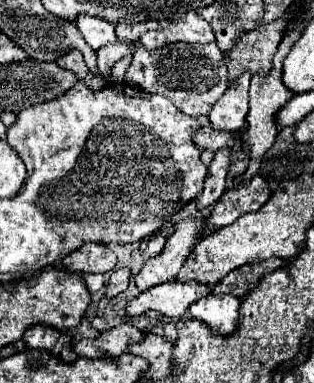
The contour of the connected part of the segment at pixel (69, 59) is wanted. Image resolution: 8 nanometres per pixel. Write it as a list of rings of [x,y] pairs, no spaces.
[[[69,50],[65,56],[61,56],[61,60],[57,60],[59,66],[75,72],[79,76],[79,80],[83,80],[83,76],[89,72],[87,66],[85,66],[85,60],[83,60],[83,54],[79,50]]]

